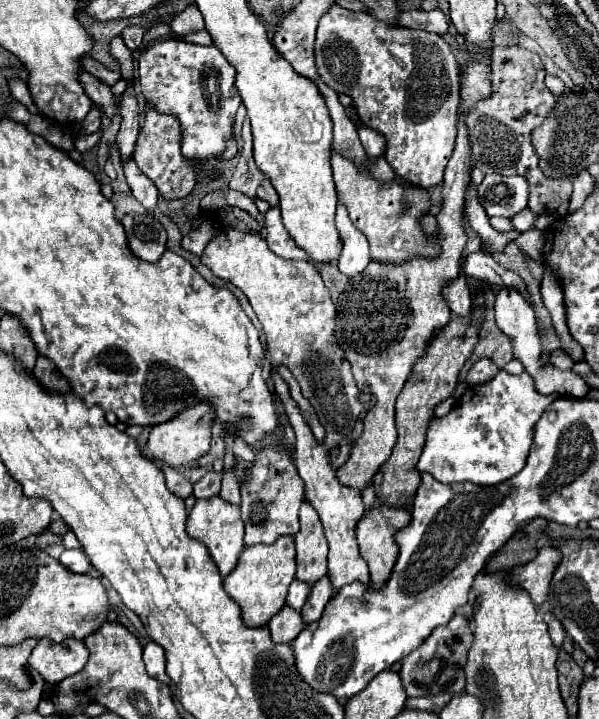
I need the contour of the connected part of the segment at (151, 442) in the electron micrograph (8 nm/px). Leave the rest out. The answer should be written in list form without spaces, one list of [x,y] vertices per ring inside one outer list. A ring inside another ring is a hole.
[[[198,403],[198,405],[192,405],[192,407],[184,409],[172,421],[152,427],[144,455],[148,459],[160,461],[160,463],[164,463],[168,467],[184,467],[184,465],[192,463],[192,461],[196,461],[198,457],[206,455],[208,449],[210,449],[212,415],[214,415],[214,411],[212,411],[210,403]]]

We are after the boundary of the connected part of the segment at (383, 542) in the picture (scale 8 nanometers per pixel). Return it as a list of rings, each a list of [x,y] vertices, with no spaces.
[[[376,505],[372,509],[366,511],[366,515],[362,517],[362,521],[356,527],[356,537],[358,537],[358,545],[360,545],[360,555],[362,559],[368,563],[370,569],[370,577],[374,587],[380,591],[384,587],[384,583],[388,581],[388,575],[392,573],[392,567],[398,559],[398,547],[394,541],[396,531],[400,531],[404,525],[410,523],[410,513],[406,509],[400,507],[386,507],[386,505]]]

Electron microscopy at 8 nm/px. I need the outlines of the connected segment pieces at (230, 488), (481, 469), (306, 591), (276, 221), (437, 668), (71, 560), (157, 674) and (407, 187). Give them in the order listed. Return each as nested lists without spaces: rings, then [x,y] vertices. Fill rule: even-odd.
[[[234,469],[222,475],[222,491],[220,497],[232,505],[240,505],[240,487],[236,483],[236,475]]]
[[[498,371],[488,383],[468,385],[448,415],[432,417],[418,471],[430,473],[440,483],[470,481],[482,487],[498,485],[514,477],[526,465],[534,439],[534,425],[544,409],[558,397],[561,395],[557,393],[540,395],[528,373],[510,375]]]
[[[296,579],[296,581],[290,585],[288,597],[286,597],[286,605],[292,607],[292,609],[296,609],[296,611],[300,611],[300,607],[306,603],[308,595],[310,595],[310,585]]]
[[[278,207],[268,209],[268,213],[264,215],[264,227],[266,227],[266,241],[272,253],[284,259],[308,259],[308,255],[304,255],[304,251],[296,247],[296,243],[290,239],[288,231],[284,229]]]
[[[454,615],[448,625],[436,627],[432,635],[420,645],[420,649],[412,651],[402,659],[400,679],[408,697],[426,697],[438,693],[462,693],[464,691],[464,665],[466,655],[472,647],[472,627],[464,615]]]
[[[66,549],[60,555],[60,563],[74,573],[88,573],[90,571],[90,561],[82,549]]]
[[[154,641],[146,643],[146,647],[144,647],[144,665],[146,665],[146,671],[148,671],[150,677],[170,685],[170,679],[168,679],[166,669],[164,669],[166,667],[164,649],[158,643],[154,643]]]
[[[332,149],[332,171],[338,191],[338,201],[348,209],[348,215],[356,229],[360,229],[370,243],[370,257],[378,263],[404,263],[412,257],[436,259],[440,247],[436,239],[420,227],[420,217],[430,209],[430,195],[426,189],[416,187],[400,177],[384,183],[370,173],[372,159],[366,157],[362,163],[346,159]]]

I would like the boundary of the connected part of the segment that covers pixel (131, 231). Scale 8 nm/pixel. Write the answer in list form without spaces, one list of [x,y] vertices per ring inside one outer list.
[[[126,213],[122,217],[122,225],[136,257],[148,263],[156,263],[162,257],[166,251],[166,231],[152,215]]]

